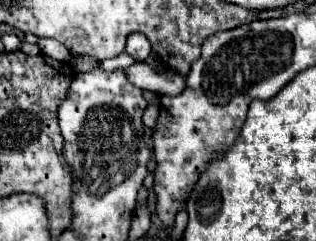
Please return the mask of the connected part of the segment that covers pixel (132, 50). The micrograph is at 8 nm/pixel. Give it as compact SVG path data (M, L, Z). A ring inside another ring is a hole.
M132 33L126 43L126 53L136 61L146 61L150 55L150 41L142 33Z

